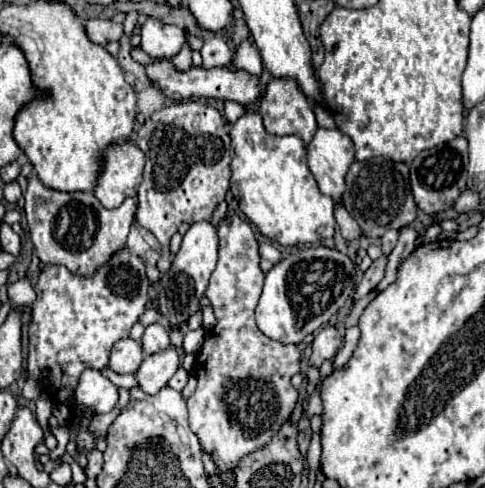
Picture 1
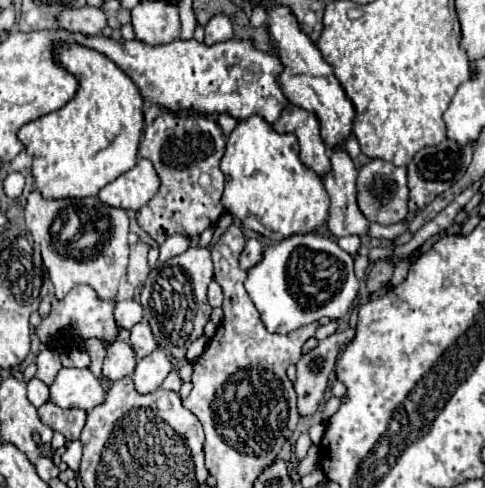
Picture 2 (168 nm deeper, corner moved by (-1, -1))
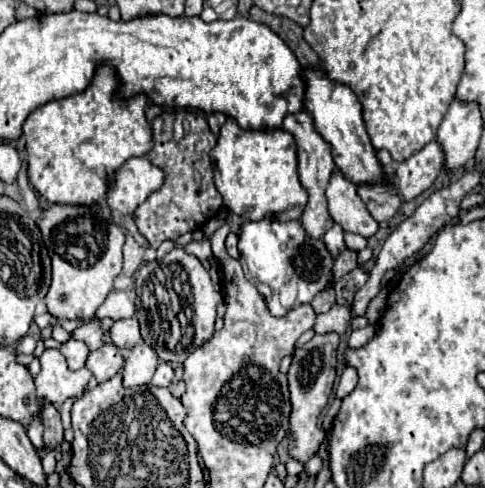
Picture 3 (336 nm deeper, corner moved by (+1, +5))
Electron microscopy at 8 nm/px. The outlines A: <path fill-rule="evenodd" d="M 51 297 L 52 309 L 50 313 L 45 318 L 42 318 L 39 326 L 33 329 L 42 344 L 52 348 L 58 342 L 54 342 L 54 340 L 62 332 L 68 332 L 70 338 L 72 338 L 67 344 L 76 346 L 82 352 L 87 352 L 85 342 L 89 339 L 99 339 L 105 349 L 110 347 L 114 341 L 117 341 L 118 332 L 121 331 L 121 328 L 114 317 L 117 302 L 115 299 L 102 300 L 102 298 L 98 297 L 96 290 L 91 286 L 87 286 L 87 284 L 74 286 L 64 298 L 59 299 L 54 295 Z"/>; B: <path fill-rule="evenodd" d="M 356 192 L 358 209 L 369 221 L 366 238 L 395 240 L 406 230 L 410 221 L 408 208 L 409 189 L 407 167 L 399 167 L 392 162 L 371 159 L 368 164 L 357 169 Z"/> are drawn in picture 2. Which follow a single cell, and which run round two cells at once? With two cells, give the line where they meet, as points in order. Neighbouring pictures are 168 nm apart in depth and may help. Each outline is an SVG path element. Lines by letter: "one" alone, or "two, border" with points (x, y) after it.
A: one
B: two, border (408, 218), (388, 225), (382, 225), (375, 221), (369, 222)

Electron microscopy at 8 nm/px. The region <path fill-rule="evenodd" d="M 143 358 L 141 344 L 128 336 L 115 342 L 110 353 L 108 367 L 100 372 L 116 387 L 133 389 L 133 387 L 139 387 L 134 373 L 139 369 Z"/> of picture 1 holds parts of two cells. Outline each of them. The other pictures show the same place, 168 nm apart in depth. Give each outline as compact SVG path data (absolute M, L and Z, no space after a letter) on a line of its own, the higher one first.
M127 338L116 341L112 347L108 367L119 375L136 373L144 358L141 344Z
M105 367L104 369L100 370L103 376L105 378L109 379L111 383L116 385L116 387L121 387L122 389L133 389L133 387L139 387L137 383L137 379L135 379L135 376L133 373L127 374L127 375L119 375L119 373L115 373L114 371L111 371L109 367Z

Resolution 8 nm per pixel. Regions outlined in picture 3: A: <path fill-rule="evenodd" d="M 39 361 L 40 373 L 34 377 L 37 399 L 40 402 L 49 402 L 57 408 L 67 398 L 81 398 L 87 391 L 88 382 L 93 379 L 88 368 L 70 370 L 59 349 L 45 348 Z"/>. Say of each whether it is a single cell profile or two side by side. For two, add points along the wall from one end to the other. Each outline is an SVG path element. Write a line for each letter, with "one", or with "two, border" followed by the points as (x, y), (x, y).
A: one

